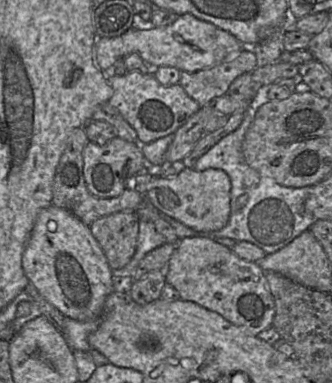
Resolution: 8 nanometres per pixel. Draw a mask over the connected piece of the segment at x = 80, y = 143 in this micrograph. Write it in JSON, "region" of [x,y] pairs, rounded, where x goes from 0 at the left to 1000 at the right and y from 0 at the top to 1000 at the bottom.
{"region":[[[238,332],[211,350],[196,389],[172,431],[157,480],[157,533],[199,546],[271,590],[289,572],[358,551],[401,551],[437,520],[437,509],[398,488],[383,488],[358,512],[337,517],[298,517],[277,509],[262,488],[250,457],[250,389],[265,363],[256,332]]]}

